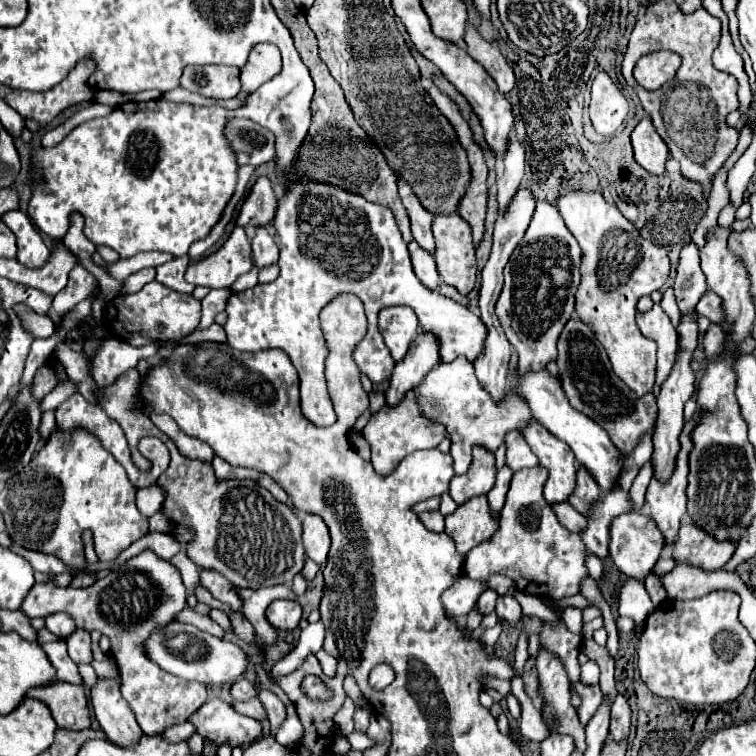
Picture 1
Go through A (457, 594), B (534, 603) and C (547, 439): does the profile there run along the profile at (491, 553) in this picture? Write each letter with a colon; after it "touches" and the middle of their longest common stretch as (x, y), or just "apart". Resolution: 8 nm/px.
A: touches (474, 579)
B: touches (528, 592)
C: touches (544, 484)

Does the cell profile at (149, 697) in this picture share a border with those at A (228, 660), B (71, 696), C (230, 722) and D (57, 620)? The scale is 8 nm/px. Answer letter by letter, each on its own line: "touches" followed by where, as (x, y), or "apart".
A: touches (159, 665)
B: apart
C: touches (197, 709)
D: touches (66, 613)

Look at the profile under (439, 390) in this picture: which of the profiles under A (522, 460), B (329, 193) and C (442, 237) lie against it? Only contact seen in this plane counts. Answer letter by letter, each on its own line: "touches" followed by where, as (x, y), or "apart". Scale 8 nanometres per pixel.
A: touches (510, 432)
B: touches (456, 358)
C: apart

